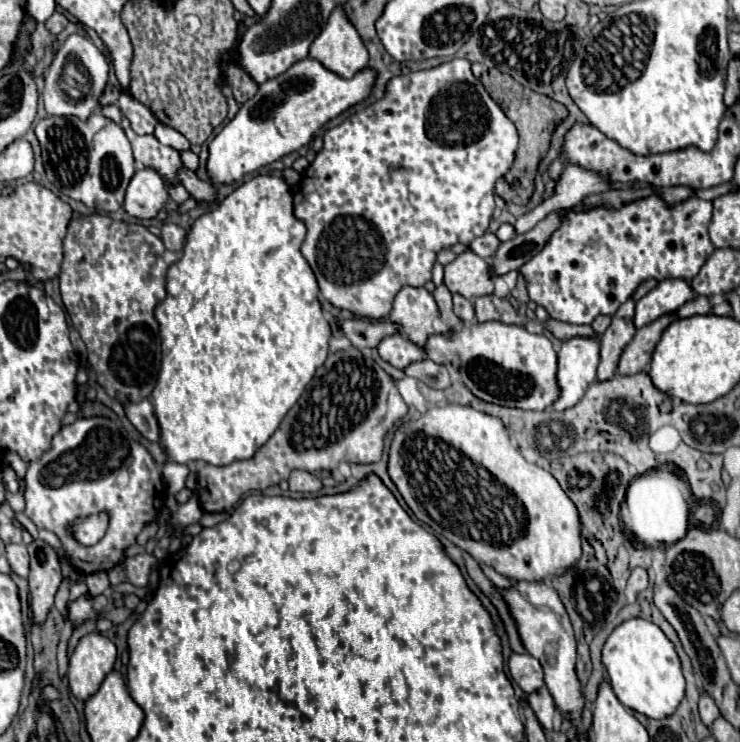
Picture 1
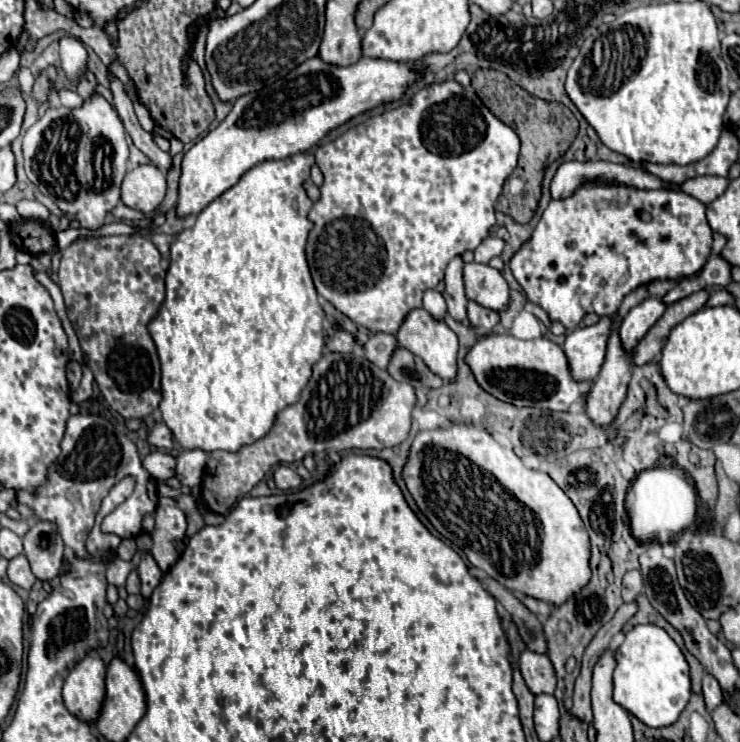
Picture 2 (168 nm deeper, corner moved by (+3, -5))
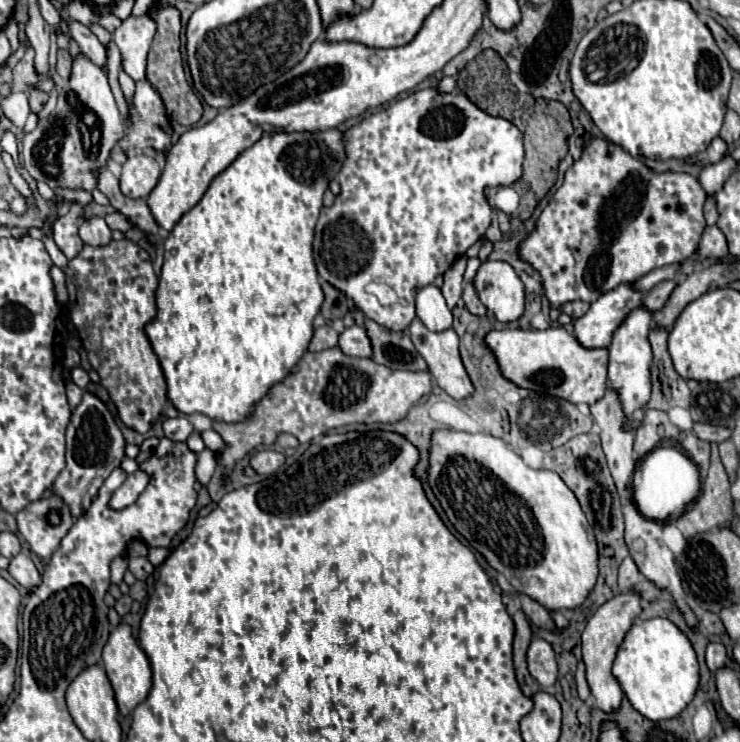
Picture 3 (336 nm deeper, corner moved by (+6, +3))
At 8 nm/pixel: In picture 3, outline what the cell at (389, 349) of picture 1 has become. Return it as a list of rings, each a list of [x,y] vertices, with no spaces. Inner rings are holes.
[[[362,326],[346,328],[338,338],[338,346],[346,356],[358,356],[358,358],[370,358],[372,356],[370,340],[368,340],[366,330]]]

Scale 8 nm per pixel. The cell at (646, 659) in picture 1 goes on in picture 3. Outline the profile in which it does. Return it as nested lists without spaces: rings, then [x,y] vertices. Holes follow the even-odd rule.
[[[668,618],[636,622],[630,628],[616,656],[614,676],[618,678],[630,704],[648,720],[678,716],[692,702],[700,684],[700,668],[692,642]]]

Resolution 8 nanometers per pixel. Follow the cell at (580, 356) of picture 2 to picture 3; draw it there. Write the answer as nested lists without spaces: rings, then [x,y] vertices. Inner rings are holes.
[[[618,284],[590,304],[590,310],[574,322],[574,336],[586,348],[606,348],[614,330],[642,304],[644,294],[632,284]]]

